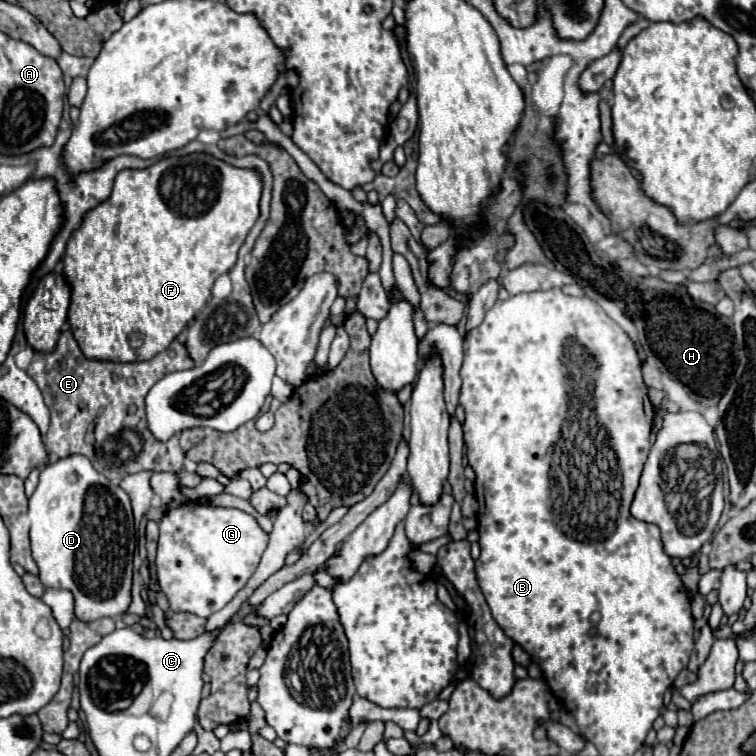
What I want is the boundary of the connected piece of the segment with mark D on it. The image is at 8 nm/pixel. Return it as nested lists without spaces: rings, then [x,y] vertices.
[[[68,455],[64,459],[50,461],[40,471],[40,483],[30,497],[28,519],[32,557],[38,563],[40,581],[44,587],[72,591],[76,601],[74,611],[82,621],[96,621],[126,613],[130,605],[132,553],[136,547],[136,535],[130,499],[122,487],[114,485],[106,475],[96,471],[90,459],[84,455]]]

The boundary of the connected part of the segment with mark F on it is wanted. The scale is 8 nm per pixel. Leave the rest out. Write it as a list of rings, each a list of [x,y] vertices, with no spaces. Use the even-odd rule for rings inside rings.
[[[190,153],[182,157],[164,157],[156,161],[152,167],[140,169],[140,171],[120,171],[114,181],[112,195],[90,209],[82,225],[72,233],[70,245],[66,245],[64,253],[64,275],[70,283],[72,289],[72,299],[70,299],[70,309],[68,309],[68,321],[70,329],[74,333],[74,339],[78,341],[82,353],[88,359],[108,359],[108,361],[146,361],[154,357],[156,353],[164,351],[178,335],[180,331],[188,325],[188,321],[194,317],[194,313],[210,299],[212,295],[212,285],[218,275],[228,273],[236,259],[238,259],[238,249],[244,245],[248,231],[256,223],[260,215],[260,195],[262,195],[262,175],[256,169],[240,169],[234,167],[222,159],[214,159],[208,153]],[[132,333],[144,333],[144,345],[140,349],[130,347],[130,335]]]

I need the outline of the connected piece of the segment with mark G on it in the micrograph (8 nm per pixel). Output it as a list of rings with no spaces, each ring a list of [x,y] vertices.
[[[184,503],[180,507],[172,507],[164,513],[158,539],[156,553],[156,577],[162,593],[168,597],[168,605],[172,613],[194,613],[198,617],[210,617],[218,609],[226,607],[234,593],[246,585],[246,581],[254,575],[260,557],[268,545],[268,533],[262,531],[258,521],[238,509],[214,507],[210,503]]]

